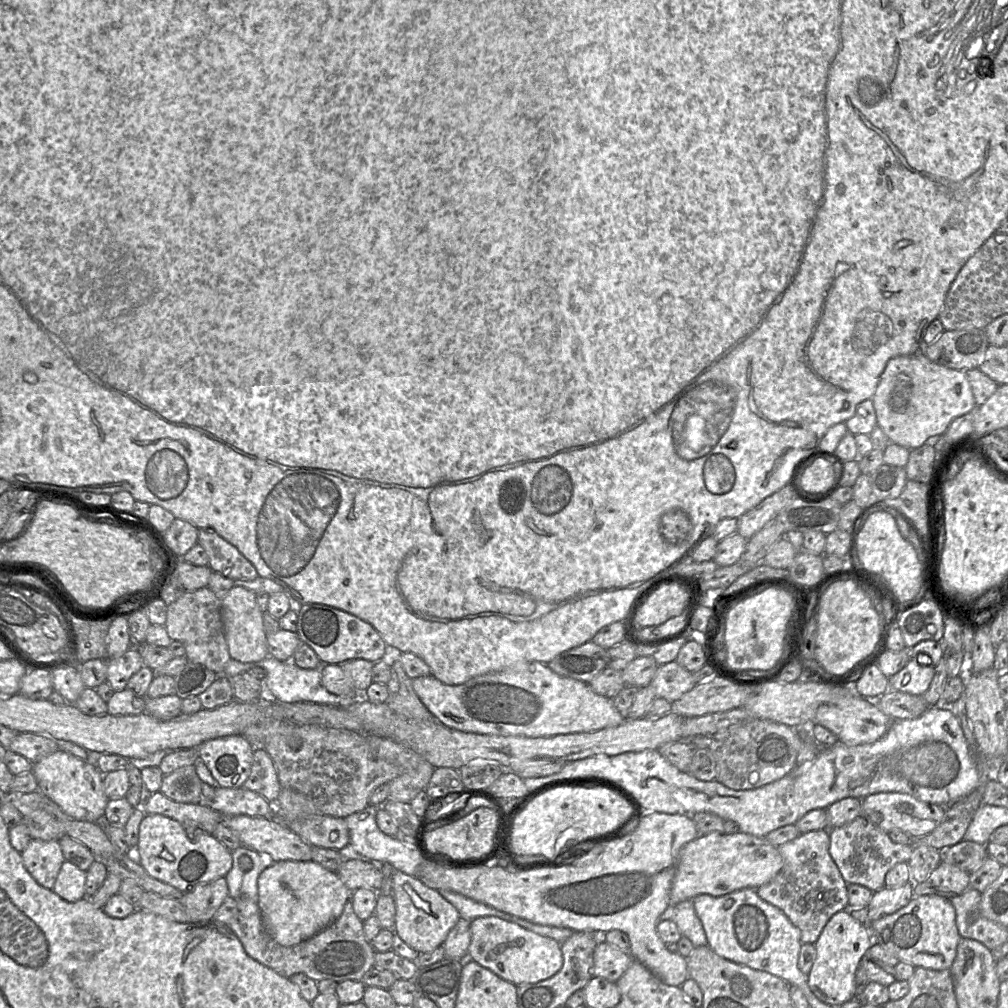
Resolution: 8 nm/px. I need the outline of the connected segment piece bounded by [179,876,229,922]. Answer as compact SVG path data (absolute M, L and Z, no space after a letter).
M224 876L198 885L191 892L183 893L179 901L185 907L190 922L199 922L210 920L228 895L229 890Z

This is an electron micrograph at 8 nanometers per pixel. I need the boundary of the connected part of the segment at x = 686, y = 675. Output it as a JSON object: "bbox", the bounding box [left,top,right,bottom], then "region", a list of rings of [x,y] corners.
{"bbox":[650,661,695,703],"region":[[[676,661],[660,665],[650,683],[657,697],[665,698],[671,703],[695,685],[693,673]]]}

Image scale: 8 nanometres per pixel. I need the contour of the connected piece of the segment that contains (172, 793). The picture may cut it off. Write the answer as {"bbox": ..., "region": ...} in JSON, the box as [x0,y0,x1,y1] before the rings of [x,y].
{"bbox":[159,765,202,803],"region":[[[187,765],[164,775],[159,791],[176,802],[201,803],[202,782],[195,765]]]}

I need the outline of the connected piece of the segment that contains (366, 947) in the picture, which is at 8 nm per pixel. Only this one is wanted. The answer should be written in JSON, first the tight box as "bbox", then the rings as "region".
{"bbox":[228,895,375,982],"region":[[[245,895],[235,898],[237,911],[228,923],[242,943],[246,953],[261,964],[273,969],[279,975],[290,978],[303,973],[316,982],[329,979],[336,982],[360,980],[375,965],[375,949],[366,939],[363,921],[355,914],[348,901],[340,917],[331,925],[294,946],[282,946],[267,932],[259,906]]]}

